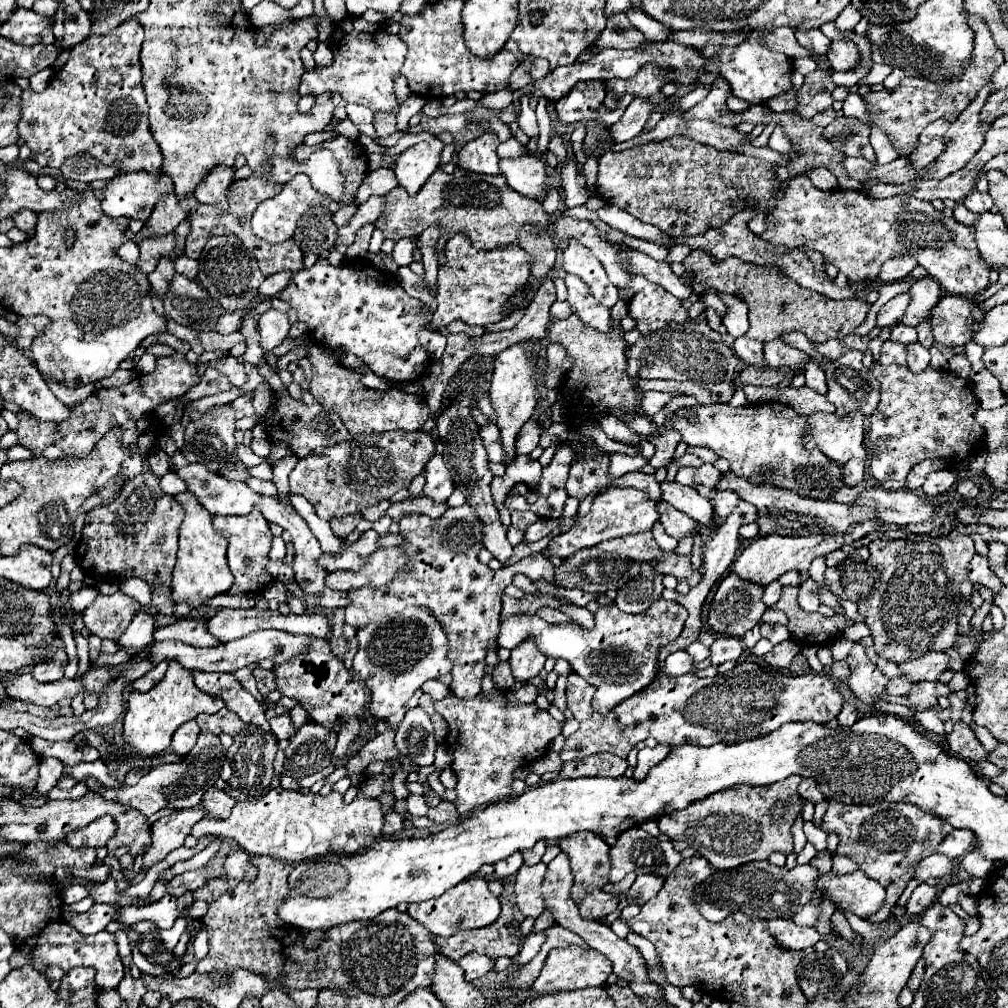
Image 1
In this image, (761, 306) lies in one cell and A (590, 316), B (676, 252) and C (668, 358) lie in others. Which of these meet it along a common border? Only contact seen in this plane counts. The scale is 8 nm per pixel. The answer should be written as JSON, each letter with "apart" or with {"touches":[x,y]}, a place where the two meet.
{"A":"apart","B":{"touches":[685,255]},"C":"apart"}

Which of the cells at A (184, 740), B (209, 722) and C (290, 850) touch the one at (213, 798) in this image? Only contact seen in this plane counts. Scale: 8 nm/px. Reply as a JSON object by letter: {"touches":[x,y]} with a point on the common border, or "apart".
{"A":"apart","B":"apart","C":{"touches":[225,817]}}

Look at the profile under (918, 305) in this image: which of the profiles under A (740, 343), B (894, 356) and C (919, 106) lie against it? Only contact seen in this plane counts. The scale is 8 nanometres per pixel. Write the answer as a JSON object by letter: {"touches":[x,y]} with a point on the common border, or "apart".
{"A":"apart","B":"apart","C":"apart"}

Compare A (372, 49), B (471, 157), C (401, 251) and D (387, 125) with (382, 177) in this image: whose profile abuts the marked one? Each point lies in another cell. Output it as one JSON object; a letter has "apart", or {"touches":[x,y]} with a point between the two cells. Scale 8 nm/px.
{"A":"apart","B":"apart","C":"apart","D":"apart"}

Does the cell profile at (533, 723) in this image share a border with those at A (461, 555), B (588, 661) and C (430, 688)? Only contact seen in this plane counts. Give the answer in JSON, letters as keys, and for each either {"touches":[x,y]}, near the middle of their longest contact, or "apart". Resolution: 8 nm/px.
{"A":{"touches":[471,697]},"B":"apart","C":{"touches":[442,699]}}

